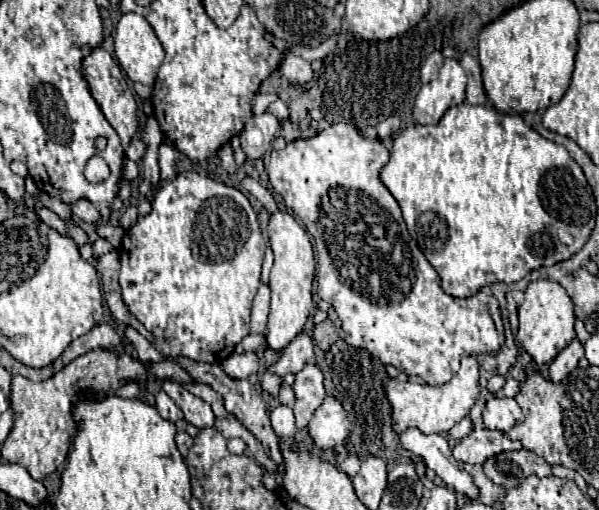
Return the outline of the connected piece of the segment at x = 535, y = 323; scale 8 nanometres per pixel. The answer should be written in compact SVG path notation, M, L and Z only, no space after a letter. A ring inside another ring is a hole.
M538 279L528 283L524 303L518 307L518 341L528 351L528 355L538 363L544 365L552 361L574 337L574 307L566 291L550 279Z

